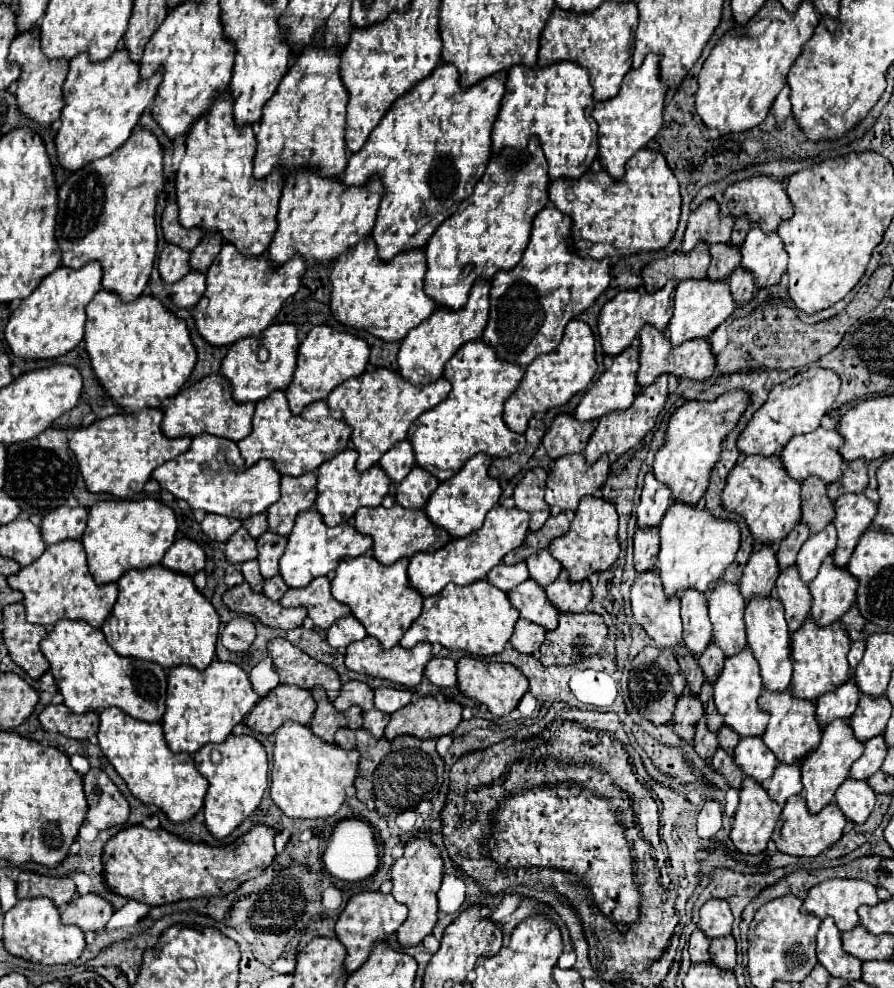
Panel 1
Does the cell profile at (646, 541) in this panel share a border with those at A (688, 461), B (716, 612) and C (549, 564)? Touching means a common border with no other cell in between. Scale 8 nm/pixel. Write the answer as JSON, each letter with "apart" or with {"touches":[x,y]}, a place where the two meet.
{"A":"apart","B":"apart","C":"apart"}

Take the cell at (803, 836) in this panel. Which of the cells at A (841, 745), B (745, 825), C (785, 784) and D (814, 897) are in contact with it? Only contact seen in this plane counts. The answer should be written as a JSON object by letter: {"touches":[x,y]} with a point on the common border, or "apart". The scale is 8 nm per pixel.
{"A":{"touches":[808,809]},"B":{"touches":[776,822]},"C":{"touches":[791,797]},"D":"apart"}

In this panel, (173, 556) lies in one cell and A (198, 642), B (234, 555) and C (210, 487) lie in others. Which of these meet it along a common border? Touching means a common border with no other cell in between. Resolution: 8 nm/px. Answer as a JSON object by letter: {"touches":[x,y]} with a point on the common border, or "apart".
{"A":{"touches":[175,572]},"B":"apart","C":"apart"}

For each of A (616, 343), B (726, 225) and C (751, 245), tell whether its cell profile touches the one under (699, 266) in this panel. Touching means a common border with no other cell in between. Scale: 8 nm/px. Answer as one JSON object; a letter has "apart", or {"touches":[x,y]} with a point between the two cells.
{"A":{"touches":[661,288]},"B":{"touches":[694,247]},"C":"apart"}

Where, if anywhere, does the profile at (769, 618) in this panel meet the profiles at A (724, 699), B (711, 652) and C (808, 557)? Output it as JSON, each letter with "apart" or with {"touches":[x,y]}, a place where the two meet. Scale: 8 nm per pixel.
{"A":{"touches":[757,666]},"B":"apart","C":"apart"}

